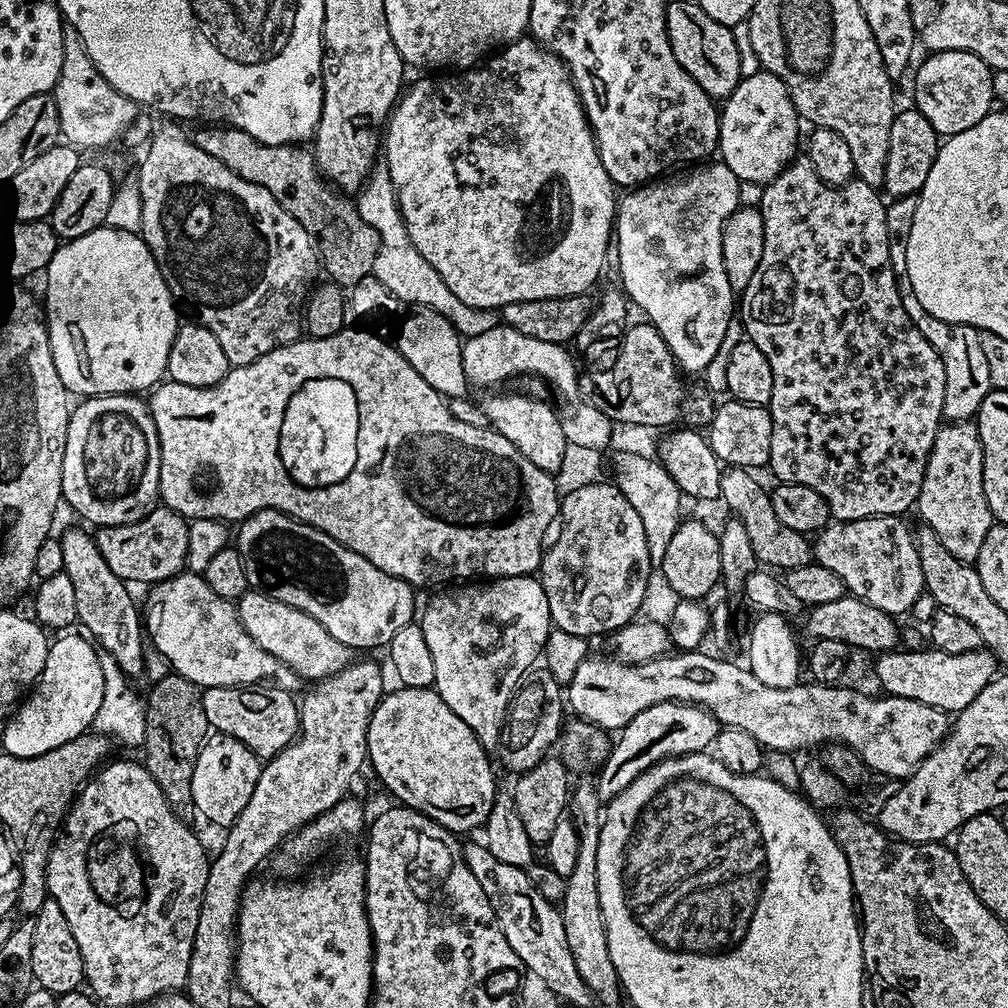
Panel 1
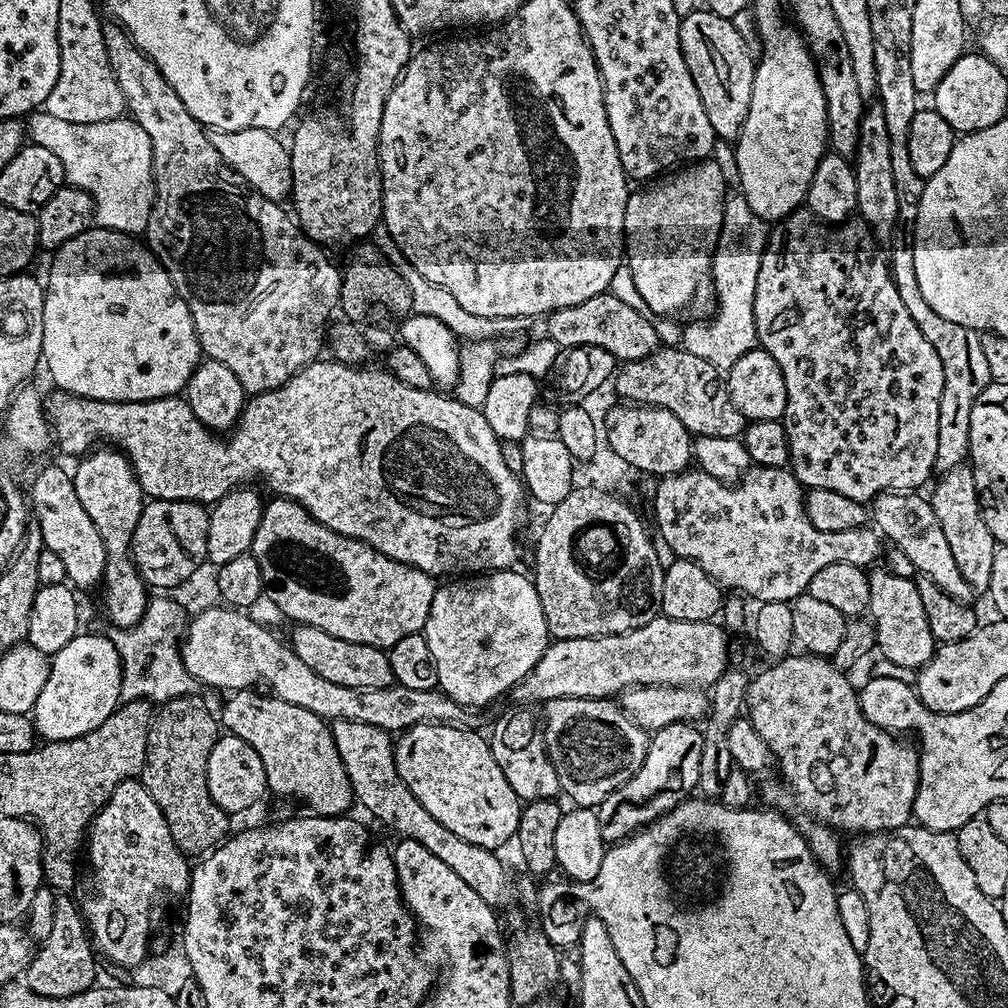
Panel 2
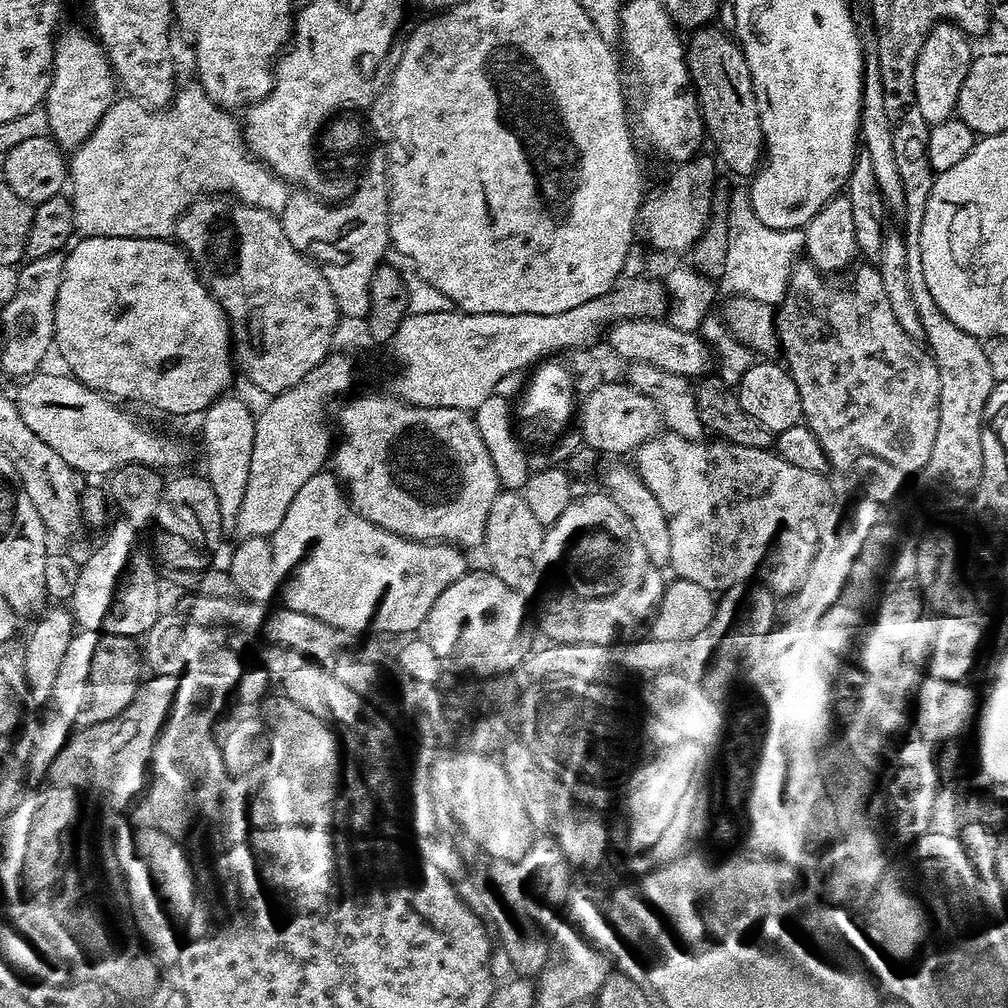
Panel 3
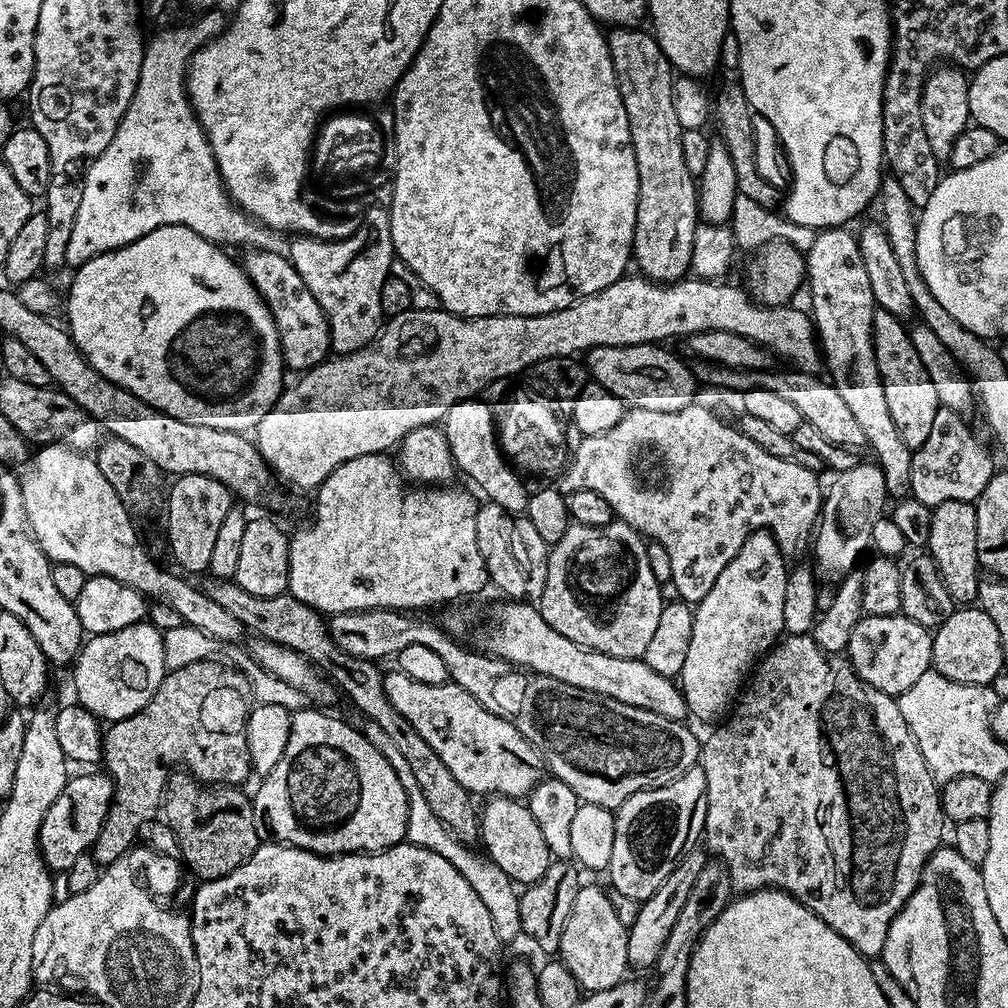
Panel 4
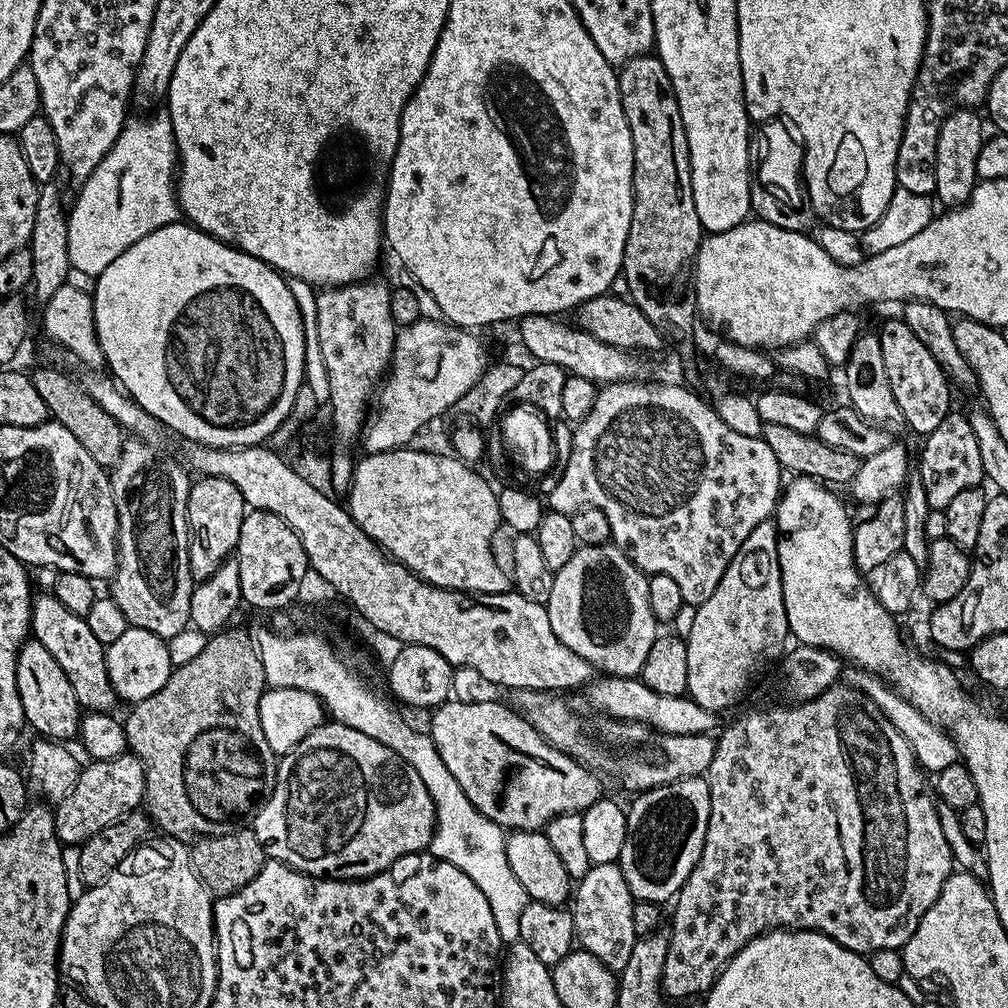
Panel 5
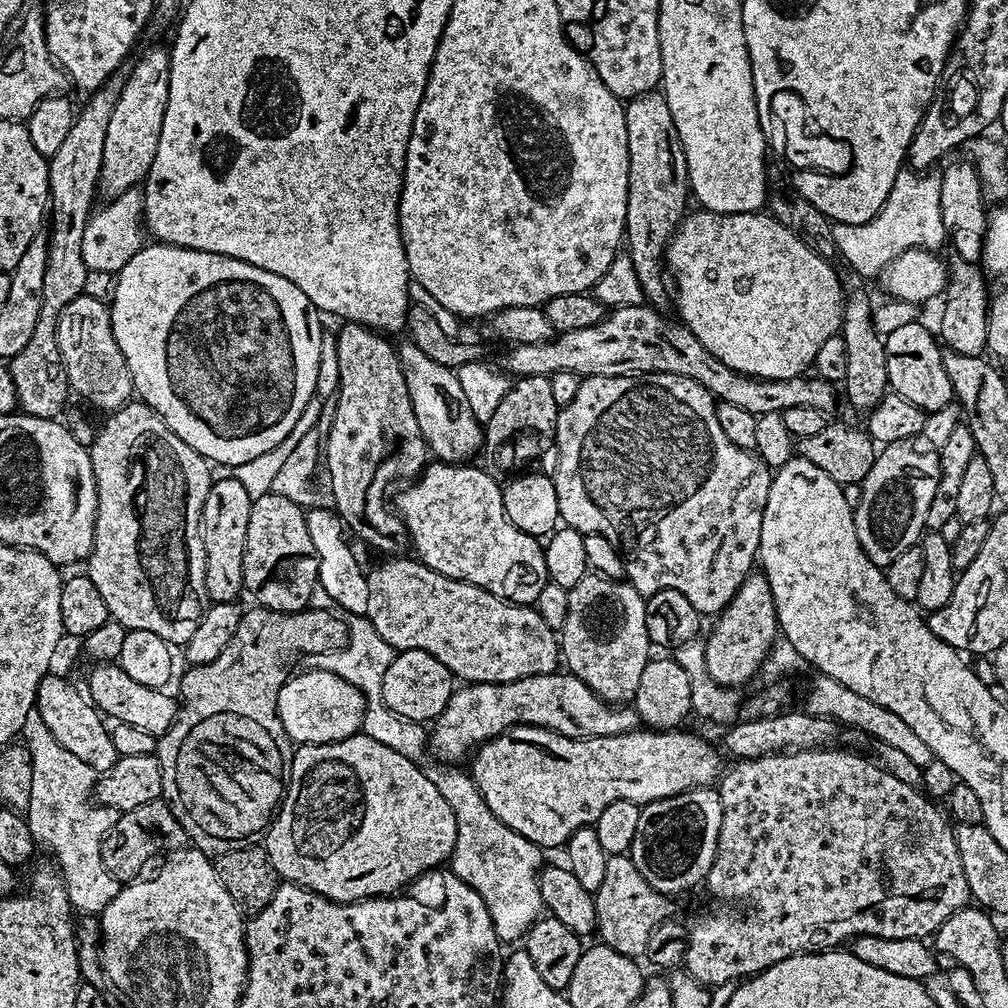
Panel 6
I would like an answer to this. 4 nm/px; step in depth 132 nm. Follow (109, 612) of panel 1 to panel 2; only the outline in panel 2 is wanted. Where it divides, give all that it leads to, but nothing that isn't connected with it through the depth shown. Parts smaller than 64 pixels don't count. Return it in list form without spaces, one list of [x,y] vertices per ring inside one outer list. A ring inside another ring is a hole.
[[[60,468],[42,469],[32,480],[30,508],[34,513],[34,524],[40,533],[43,547],[54,550],[54,554],[58,554],[58,558],[62,558],[66,566],[67,583],[77,589],[92,588],[95,584],[97,587],[104,579],[108,551],[104,549],[98,526],[90,522],[90,514],[86,514],[86,506],[82,506],[74,490],[72,476]]]

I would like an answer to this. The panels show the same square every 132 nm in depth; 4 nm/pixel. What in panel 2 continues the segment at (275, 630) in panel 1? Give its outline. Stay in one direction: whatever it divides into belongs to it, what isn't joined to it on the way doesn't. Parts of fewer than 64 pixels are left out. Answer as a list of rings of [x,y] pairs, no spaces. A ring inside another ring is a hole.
[[[296,624],[293,629],[290,643],[294,654],[298,654],[298,658],[302,658],[302,662],[306,662],[306,666],[310,666],[318,678],[338,682],[338,686],[355,688],[388,688],[394,682],[385,649],[366,646],[362,642],[346,642],[309,624]]]

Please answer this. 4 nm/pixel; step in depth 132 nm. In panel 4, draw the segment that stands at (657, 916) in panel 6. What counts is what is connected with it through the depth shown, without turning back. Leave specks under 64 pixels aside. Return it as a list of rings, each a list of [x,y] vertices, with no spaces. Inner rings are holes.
[[[585,883],[578,890],[574,898],[574,906],[570,906],[570,918],[566,918],[566,927],[562,930],[562,942],[558,959],[561,964],[574,974],[574,978],[580,983],[585,993],[607,990],[617,986],[629,975],[628,959],[626,958],[626,942],[628,941],[628,930],[622,924],[621,919],[611,905],[611,898],[607,891],[602,890],[596,884]]]

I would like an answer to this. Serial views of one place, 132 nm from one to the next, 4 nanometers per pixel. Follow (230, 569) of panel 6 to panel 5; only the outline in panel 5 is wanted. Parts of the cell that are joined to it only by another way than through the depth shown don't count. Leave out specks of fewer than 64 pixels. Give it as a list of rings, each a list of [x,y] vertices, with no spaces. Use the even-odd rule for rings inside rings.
[[[200,476],[188,492],[189,568],[196,582],[209,580],[218,566],[236,551],[238,534],[246,515],[242,490],[226,478]]]

